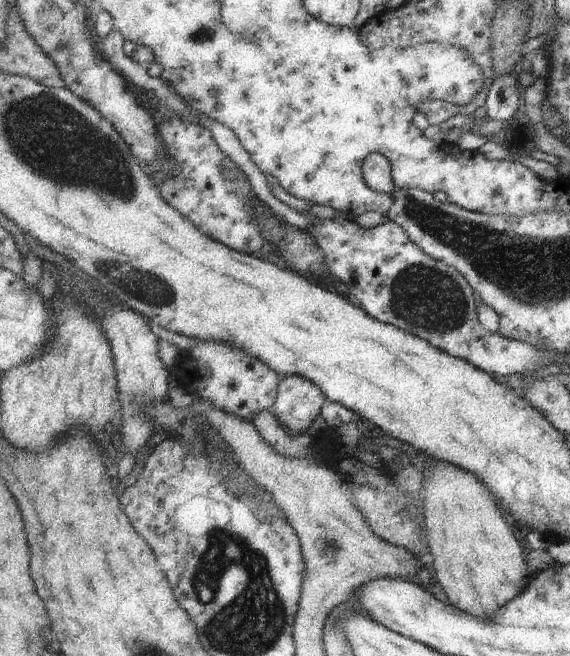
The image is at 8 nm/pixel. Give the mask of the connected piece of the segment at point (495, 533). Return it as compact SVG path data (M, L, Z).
M434 458L428 460L432 466L432 474L426 471L426 488L424 488L424 516L425 526L423 534L429 544L429 560L433 561L438 575L439 584L443 587L447 596L453 605L458 606L460 610L476 616L476 618L492 618L500 612L504 604L508 604L512 598L520 595L526 587L526 580L529 580L530 574L528 566L522 558L522 548L500 514L494 498L484 490L484 486L464 468L438 462Z

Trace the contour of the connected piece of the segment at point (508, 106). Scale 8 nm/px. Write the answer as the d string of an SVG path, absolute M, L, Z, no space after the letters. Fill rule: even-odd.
M504 74L496 78L483 105L487 110L486 117L506 122L516 113L520 102L516 81L517 78L514 78L513 74Z

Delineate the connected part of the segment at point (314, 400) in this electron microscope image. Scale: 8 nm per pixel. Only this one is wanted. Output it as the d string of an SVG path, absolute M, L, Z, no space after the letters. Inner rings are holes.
M288 376L279 387L279 400L272 412L292 432L308 432L322 415L329 397L314 381L304 376Z

